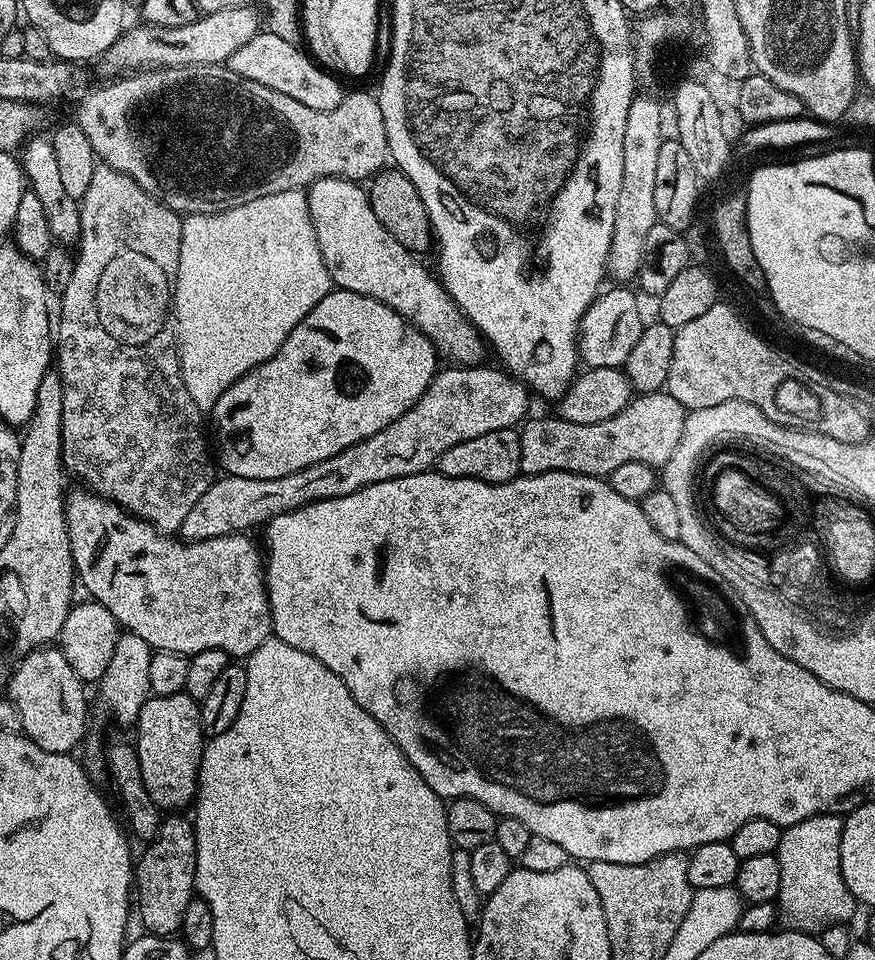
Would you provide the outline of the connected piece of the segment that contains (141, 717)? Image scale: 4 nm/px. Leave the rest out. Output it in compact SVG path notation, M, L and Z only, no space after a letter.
M185 691L165 696L151 695L138 714L134 731L136 731L134 743L138 754L138 766L142 766L142 782L146 786L146 794L150 794L156 807L161 810L184 810L187 804L189 807L196 799L196 779L200 773L206 743L204 727L200 724L198 701Z

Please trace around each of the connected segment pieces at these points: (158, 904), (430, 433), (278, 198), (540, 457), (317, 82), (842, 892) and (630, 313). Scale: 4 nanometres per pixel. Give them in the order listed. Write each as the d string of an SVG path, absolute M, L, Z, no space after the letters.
M168 814L161 819L157 836L147 841L144 853L139 853L134 864L134 904L140 907L140 920L153 936L175 937L182 926L182 917L186 914L186 906L194 899L196 891L196 838L194 824L184 814Z
M444 366L435 373L430 383L425 384L422 398L414 402L394 422L386 424L382 430L373 432L365 438L352 443L348 448L341 448L332 456L325 456L316 464L305 466L297 472L282 474L269 480L247 480L238 474L224 474L213 479L212 485L194 502L190 514L186 514L178 536L187 542L205 540L215 536L230 536L243 533L244 528L252 528L255 524L267 525L278 514L301 508L303 504L311 504L313 500L329 500L346 494L354 494L359 488L365 488L378 482L386 482L403 476L413 476L419 472L427 472L439 461L450 446L458 442L470 442L470 438L482 438L482 434L490 434L494 430L516 428L521 423L520 411L528 404L530 389L527 384L520 383L515 376L496 368L485 366Z
M301 189L266 194L266 198L254 198L254 202L225 212L213 212L210 216L184 216L174 289L176 346L184 385L201 413L211 413L218 398L226 394L231 384L262 362L274 358L290 330L294 330L333 288L310 222L308 198Z
M667 390L658 392L645 392L637 395L614 418L606 418L606 422L594 422L593 424L575 424L560 419L559 415L536 416L533 420L525 419L519 429L520 470L523 475L537 476L543 472L573 472L583 476L598 476L607 478L618 466L626 462L642 462L653 466L663 466L674 454L678 447L678 438L682 438L682 426L686 410Z
M261 30L254 38L250 38L250 42L246 42L246 46L234 50L232 57L226 61L226 66L234 74L250 78L250 82L270 86L270 90L278 90L278 94L286 94L297 102L303 102L305 106L310 106L310 110L334 110L338 102L342 102L346 88L330 73L323 72L302 49L303 47L278 38L278 34Z
M820 813L803 819L802 822L795 823L783 829L780 833L779 848L774 853L779 858L781 867L781 885L776 899L777 909L781 921L790 928L800 930L811 929L810 926L818 924L830 924L832 922L844 922L850 919L856 908L858 901L850 894L842 878L841 872L841 830L843 819L835 813Z
M628 286L612 287L616 288L609 292L601 291L580 319L578 356L583 363L585 360L588 368L623 369L626 358L630 358L630 350L634 350L646 323L646 317L640 313L640 304L636 301L637 293L632 293Z

